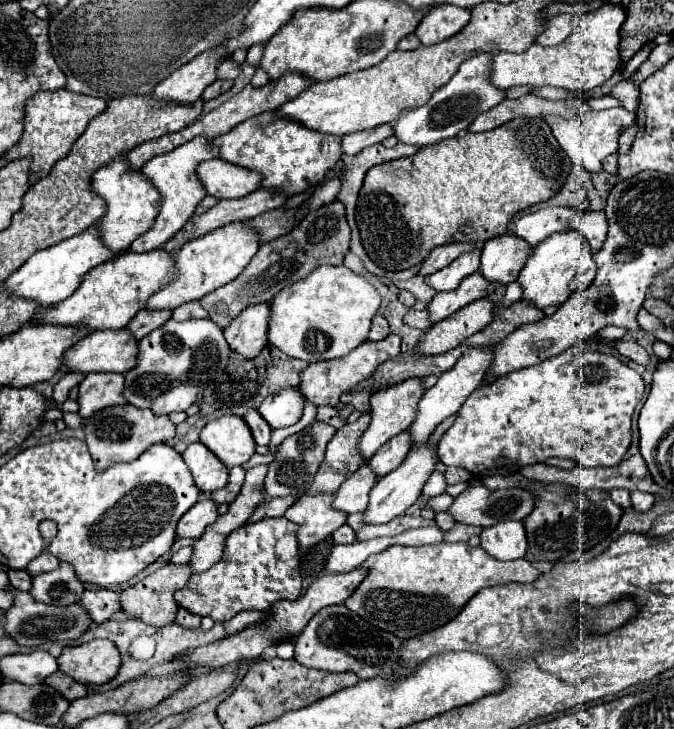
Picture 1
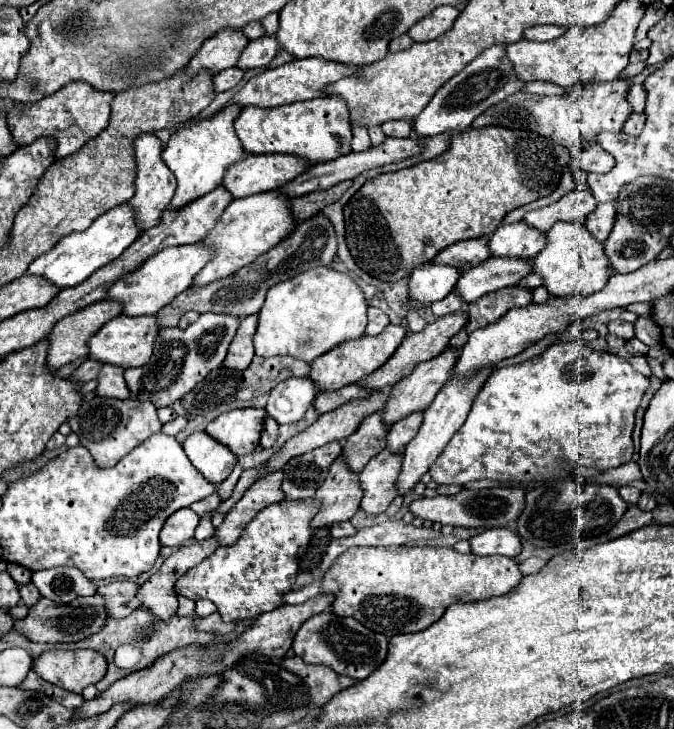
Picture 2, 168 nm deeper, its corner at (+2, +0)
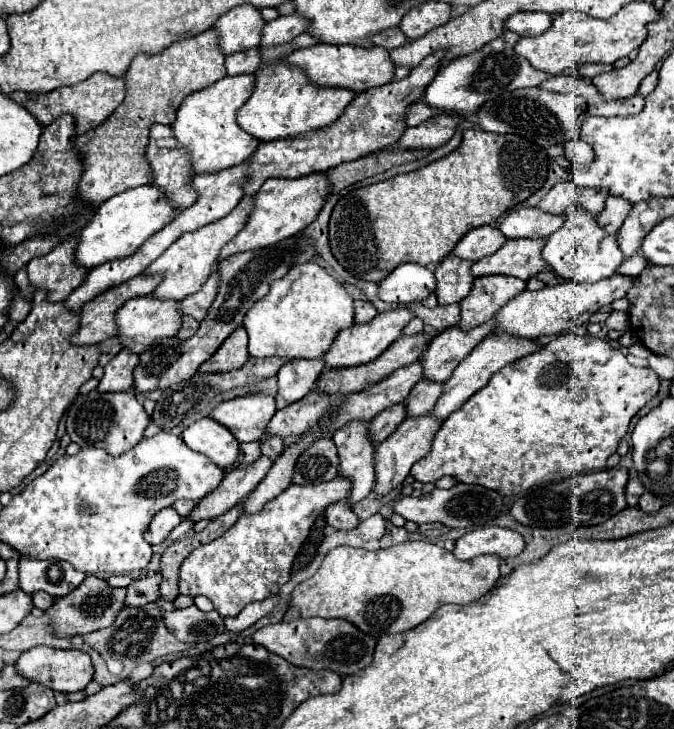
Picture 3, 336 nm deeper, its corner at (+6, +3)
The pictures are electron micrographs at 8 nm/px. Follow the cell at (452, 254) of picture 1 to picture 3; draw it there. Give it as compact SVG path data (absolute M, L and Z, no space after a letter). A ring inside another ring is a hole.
M485 224L485 226L473 228L471 232L467 232L459 240L459 244L455 246L453 254L459 256L459 258L477 262L477 260L481 260L485 256L495 254L505 242L507 242L507 238L501 234L499 228Z

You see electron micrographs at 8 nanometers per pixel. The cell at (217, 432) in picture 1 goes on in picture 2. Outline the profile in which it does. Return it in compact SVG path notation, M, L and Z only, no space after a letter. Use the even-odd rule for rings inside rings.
M233 409L213 419L205 433L231 449L233 455L243 457L253 453L259 445L259 433L263 429L265 415L265 409Z

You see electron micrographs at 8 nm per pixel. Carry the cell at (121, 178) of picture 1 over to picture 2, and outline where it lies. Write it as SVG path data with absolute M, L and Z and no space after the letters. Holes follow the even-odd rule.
M153 133L139 135L133 141L133 159L135 159L135 195L127 201L127 205L133 209L135 225L141 231L147 231L151 225L159 223L161 213L167 209L167 201L171 201L175 193L175 177L171 177L171 171L161 161L161 143Z

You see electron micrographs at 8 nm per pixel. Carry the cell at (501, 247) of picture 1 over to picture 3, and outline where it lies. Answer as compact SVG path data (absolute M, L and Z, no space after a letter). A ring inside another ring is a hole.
M517 208L501 224L499 230L507 238L547 238L565 222L565 214L547 214L539 208Z

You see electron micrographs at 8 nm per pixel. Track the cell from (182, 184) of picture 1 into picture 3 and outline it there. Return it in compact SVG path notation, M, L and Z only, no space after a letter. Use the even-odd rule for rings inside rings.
M237 74L237 76L225 76L205 90L197 90L189 94L179 110L177 120L173 124L175 138L179 144L187 148L193 162L193 174L205 174L205 172L217 172L235 164L245 162L259 146L257 138L251 138L251 134L243 132L237 124L237 110L249 100L255 88L255 76L253 74Z

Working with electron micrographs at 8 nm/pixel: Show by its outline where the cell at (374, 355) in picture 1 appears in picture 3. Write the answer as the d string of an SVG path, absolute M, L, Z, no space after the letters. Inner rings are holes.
M395 308L377 314L371 322L367 324L353 324L347 330L341 330L339 336L335 338L331 350L323 356L327 368L341 368L341 366L359 366L361 362L371 362L377 358L381 352L385 352L399 336L401 330L415 318L415 314L409 308Z

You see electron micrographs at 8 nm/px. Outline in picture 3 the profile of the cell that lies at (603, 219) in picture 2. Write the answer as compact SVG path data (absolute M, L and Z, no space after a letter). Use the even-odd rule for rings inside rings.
M609 196L605 210L597 216L597 222L607 232L615 234L621 228L621 224L625 222L625 218L631 212L631 208L633 208L633 202L629 202L625 198L619 198L619 196Z

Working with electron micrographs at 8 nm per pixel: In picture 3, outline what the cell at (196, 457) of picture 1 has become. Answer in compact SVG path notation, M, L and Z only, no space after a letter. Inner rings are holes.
M201 418L183 430L183 440L191 450L207 454L217 466L231 468L239 456L239 442L213 418Z

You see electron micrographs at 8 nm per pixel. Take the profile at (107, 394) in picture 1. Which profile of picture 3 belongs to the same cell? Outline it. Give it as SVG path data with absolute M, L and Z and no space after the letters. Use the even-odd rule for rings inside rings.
M121 350L107 366L99 382L99 392L127 392L133 386L133 368L139 364L139 356L131 350Z

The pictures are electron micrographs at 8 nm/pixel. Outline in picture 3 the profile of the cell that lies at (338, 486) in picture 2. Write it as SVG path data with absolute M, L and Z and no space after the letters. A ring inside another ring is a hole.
M347 422L333 434L339 450L339 474L351 480L349 504L363 500L375 482L375 446L369 436L369 422Z

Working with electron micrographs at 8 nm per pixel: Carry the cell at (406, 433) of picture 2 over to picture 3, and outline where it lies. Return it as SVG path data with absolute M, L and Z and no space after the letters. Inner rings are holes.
M421 380L417 386L411 390L409 398L405 400L409 416L423 416L429 414L441 396L443 382L433 382L433 380Z

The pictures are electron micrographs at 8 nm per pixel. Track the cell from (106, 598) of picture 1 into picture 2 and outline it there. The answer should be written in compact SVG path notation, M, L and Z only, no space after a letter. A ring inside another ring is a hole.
M111 581L97 587L97 595L105 599L107 615L113 619L127 617L133 609L139 607L139 601L135 599L139 585L131 581Z

